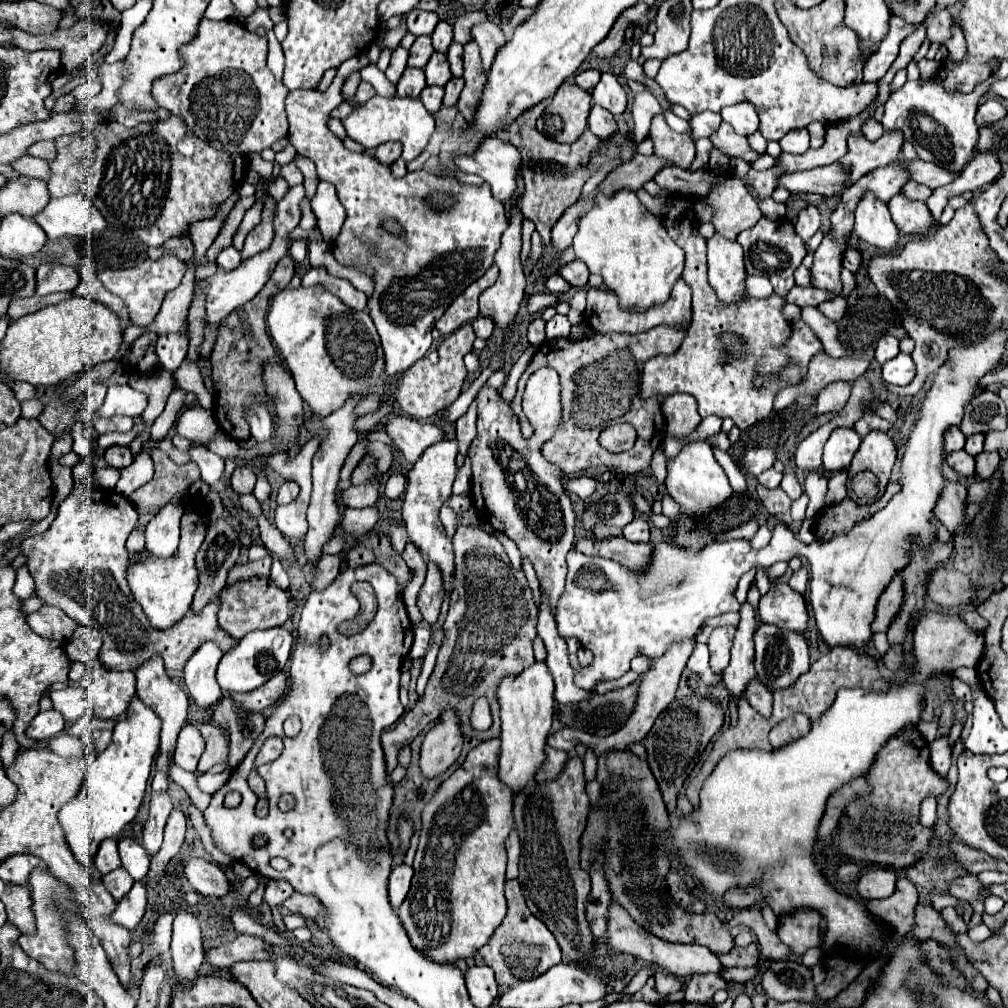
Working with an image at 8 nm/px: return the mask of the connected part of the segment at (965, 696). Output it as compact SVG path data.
M952 678L952 694L960 700L972 700L972 694L970 694L970 686L960 682L958 678Z

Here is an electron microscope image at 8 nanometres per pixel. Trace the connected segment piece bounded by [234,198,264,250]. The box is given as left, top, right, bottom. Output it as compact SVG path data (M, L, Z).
M264 198L262 200L258 200L246 214L244 214L244 222L242 222L242 226L240 226L240 230L238 230L238 234L234 236L234 248L236 250L240 250L242 248L242 240L246 238L246 234L254 228L254 226L258 226L260 224L260 214L262 214L262 208L264 208Z

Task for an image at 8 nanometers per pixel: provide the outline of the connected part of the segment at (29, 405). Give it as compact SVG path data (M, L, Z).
M28 400L21 403L21 417L26 419L34 419L44 412L44 404L40 400Z

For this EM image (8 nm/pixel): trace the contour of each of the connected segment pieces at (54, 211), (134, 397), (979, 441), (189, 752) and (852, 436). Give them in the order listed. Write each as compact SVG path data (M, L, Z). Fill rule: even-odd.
M80 192L50 200L48 206L34 216L34 220L50 240L64 236L86 236L106 228L104 216L98 208L94 208L92 200Z
M110 386L108 394L104 398L104 404L96 410L96 416L100 418L108 418L108 416L116 416L116 414L124 414L124 416L140 416L144 412L144 408L148 406L148 398L146 394L126 386Z
M974 434L974 436L970 436L970 438L966 440L964 450L966 450L968 454L972 454L972 456L980 454L980 452L984 450L984 434Z
M192 724L184 726L178 736L174 764L188 770L188 772L196 772L202 752L204 752L204 740L202 740L200 732Z
M836 428L824 446L824 470L846 470L860 448L860 436L852 428Z

